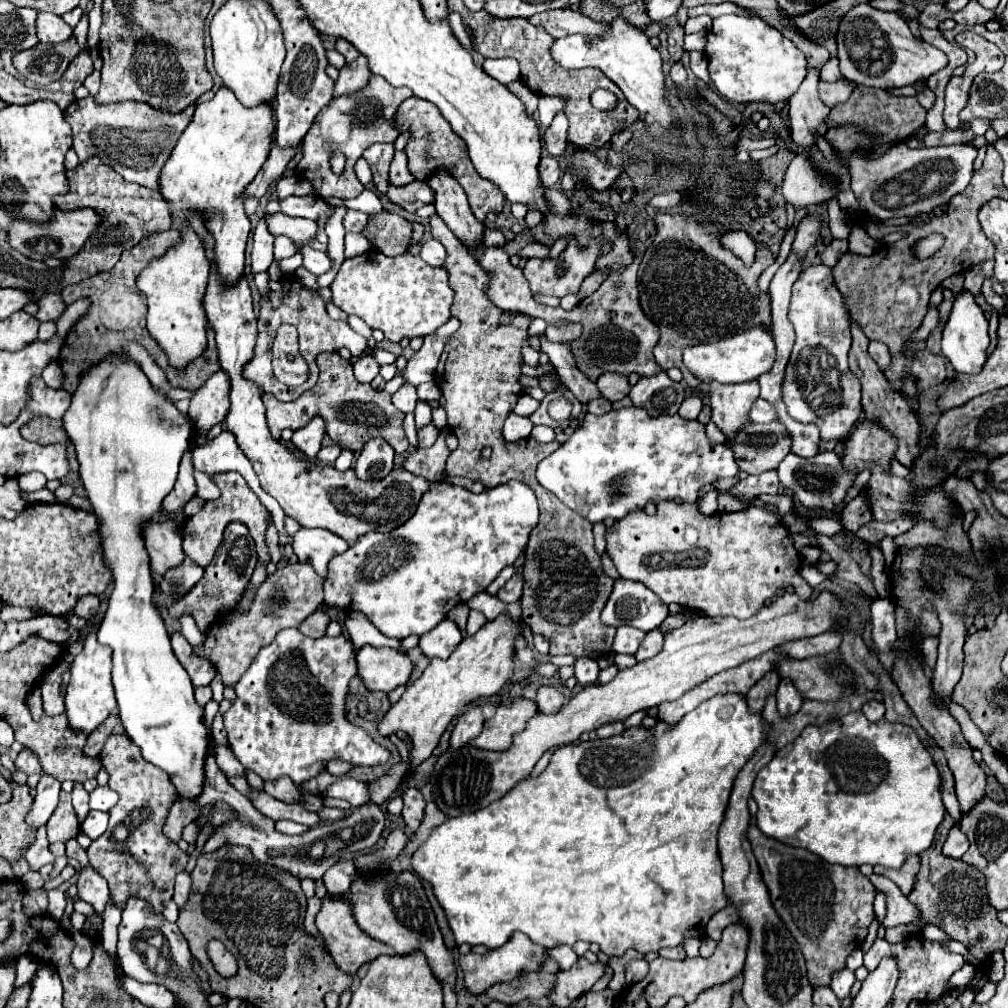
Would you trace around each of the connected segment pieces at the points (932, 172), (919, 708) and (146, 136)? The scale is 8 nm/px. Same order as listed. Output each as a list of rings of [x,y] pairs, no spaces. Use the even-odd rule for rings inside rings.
[[[905,142],[895,144],[877,160],[865,160],[853,154],[853,158],[849,156],[851,190],[855,190],[861,210],[879,220],[931,214],[935,208],[947,206],[955,194],[961,194],[969,186],[975,156],[977,148],[971,144],[911,150]]]
[[[897,658],[895,660],[895,668],[891,672],[897,688],[903,694],[903,700],[907,702],[907,706],[915,712],[917,720],[921,722],[921,726],[927,730],[927,734],[937,742],[937,746],[941,746],[945,750],[949,768],[953,770],[955,776],[955,790],[957,790],[957,798],[961,804],[961,812],[969,812],[977,802],[981,802],[981,798],[985,798],[985,786],[987,786],[987,776],[985,770],[979,762],[973,760],[973,750],[969,746],[969,742],[963,738],[963,732],[957,724],[957,720],[949,714],[949,710],[939,710],[933,704],[933,690],[931,690],[931,678],[925,676],[923,666],[917,662],[909,662],[907,658]]]
[[[87,96],[73,100],[63,114],[73,130],[73,150],[81,162],[85,162],[85,158],[97,156],[127,182],[159,190],[161,166],[165,166],[173,146],[177,144],[177,138],[191,122],[193,110],[195,106],[189,106],[179,114],[167,114],[143,102],[115,102],[101,106],[93,100],[93,96]]]

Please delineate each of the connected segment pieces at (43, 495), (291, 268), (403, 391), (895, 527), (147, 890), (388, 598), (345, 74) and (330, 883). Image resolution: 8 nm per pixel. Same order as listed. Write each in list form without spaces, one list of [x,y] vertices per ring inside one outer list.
[[[43,488],[37,492],[23,492],[23,490],[21,490],[21,496],[23,496],[25,500],[30,501],[29,503],[31,504],[53,503],[56,501],[54,493],[49,491],[47,488]]]
[[[295,254],[295,256],[291,256],[291,258],[285,258],[285,260],[279,260],[277,262],[279,264],[279,268],[281,268],[281,272],[295,272],[303,262],[301,262],[301,254]]]
[[[409,382],[393,394],[393,404],[395,404],[401,412],[405,412],[405,414],[409,414],[409,412],[413,412],[413,410],[415,410],[417,400],[419,400],[419,398],[417,398],[415,386],[413,386],[413,384],[409,384]]]
[[[899,518],[899,520],[893,520],[893,522],[873,520],[865,526],[861,526],[861,530],[855,536],[869,542],[869,544],[877,544],[877,542],[881,542],[883,536],[893,536],[895,538],[895,536],[907,532],[913,524],[915,524],[915,520],[911,520],[911,518]]]
[[[125,734],[109,736],[99,758],[103,762],[103,768],[109,774],[109,788],[119,794],[119,802],[109,810],[109,828],[105,830],[105,834],[101,834],[97,840],[93,840],[91,846],[87,848],[89,862],[97,870],[97,874],[101,874],[107,880],[109,890],[111,890],[111,900],[113,900],[113,904],[117,904],[117,908],[123,910],[127,900],[135,896],[135,898],[147,900],[151,904],[153,912],[161,914],[165,908],[163,902],[173,898],[173,882],[175,882],[177,872],[183,872],[189,862],[187,852],[183,852],[173,840],[169,840],[163,834],[163,826],[165,826],[169,808],[179,798],[177,788],[169,782],[169,774],[165,774],[161,768],[157,768],[157,766],[145,762],[145,758],[141,758],[141,748],[137,744],[133,744]]]
[[[435,480],[421,498],[415,514],[405,524],[389,534],[363,534],[363,538],[345,550],[345,554],[337,554],[337,558],[329,562],[323,588],[325,606],[341,612],[347,608],[363,612],[375,628],[389,638],[407,638],[411,634],[421,636],[435,628],[453,606],[483,592],[507,564],[513,564],[523,552],[537,520],[537,498],[523,482],[511,480],[481,494],[473,494],[463,486]]]
[[[359,56],[355,62],[349,62],[341,72],[339,78],[335,80],[335,92],[333,96],[341,94],[351,94],[361,90],[361,86],[367,86],[371,80],[371,70],[369,64],[365,62],[365,56]]]
[[[353,860],[338,862],[322,877],[329,894],[343,895],[349,891],[356,867]]]

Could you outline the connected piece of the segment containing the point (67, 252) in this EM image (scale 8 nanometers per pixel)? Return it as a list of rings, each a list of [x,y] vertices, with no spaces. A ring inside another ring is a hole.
[[[81,208],[73,212],[55,210],[53,220],[45,228],[41,224],[31,224],[31,222],[13,222],[9,230],[9,242],[15,250],[19,250],[21,254],[33,260],[47,260],[47,258],[67,260],[67,258],[73,258],[77,252],[81,252],[81,246],[93,236],[93,232],[101,224],[103,224],[101,214],[97,214],[97,210],[91,210],[91,208]]]

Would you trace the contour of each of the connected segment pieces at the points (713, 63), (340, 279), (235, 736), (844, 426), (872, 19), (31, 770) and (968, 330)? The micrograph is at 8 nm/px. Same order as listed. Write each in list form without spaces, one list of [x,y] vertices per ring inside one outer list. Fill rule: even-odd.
[[[727,14],[713,20],[713,28],[707,32],[707,46],[705,56],[709,60],[709,76],[719,90],[723,98],[737,104],[779,104],[783,100],[789,100],[801,86],[807,74],[807,60],[805,54],[779,30],[771,28],[767,22],[759,18],[747,18],[747,16],[735,16]]]
[[[367,252],[347,258],[331,284],[331,292],[335,306],[349,316],[359,316],[371,328],[383,330],[385,338],[391,342],[399,342],[403,336],[413,338],[435,332],[437,326],[443,326],[443,322],[451,316],[449,308],[453,302],[447,270],[427,266],[427,262],[423,262],[419,256],[411,256],[409,252],[393,258],[385,254],[369,256]],[[355,292],[359,294],[357,306],[353,302]]]
[[[285,628],[275,640],[265,646],[237,682],[237,702],[223,714],[225,730],[229,738],[229,748],[235,758],[247,768],[259,774],[265,782],[273,782],[281,776],[289,776],[295,784],[307,782],[325,770],[329,760],[343,760],[360,766],[385,764],[391,758],[391,750],[377,744],[361,726],[355,726],[347,718],[347,692],[349,680],[357,674],[355,650],[349,638],[343,634],[337,638],[305,638],[297,628]]]
[[[811,264],[807,266],[797,282],[793,284],[793,296],[791,296],[791,306],[789,306],[789,322],[795,328],[795,348],[791,354],[791,360],[785,370],[785,380],[783,380],[783,402],[787,406],[787,412],[791,418],[803,424],[817,424],[821,430],[823,442],[839,442],[845,444],[851,430],[855,424],[863,418],[863,408],[861,408],[861,382],[859,378],[849,370],[847,364],[847,352],[851,348],[851,320],[849,320],[849,308],[847,308],[847,298],[841,294],[837,288],[831,268],[825,264]]]
[[[859,4],[845,14],[837,34],[837,50],[841,74],[847,80],[883,90],[915,84],[919,78],[929,78],[947,64],[947,56],[935,46],[919,42],[899,14],[877,10],[871,4]]]
[[[23,750],[17,760],[15,760],[15,766],[19,772],[25,772],[25,774],[41,774],[41,764],[37,762],[37,758],[29,752],[29,750]]]
[[[961,290],[959,294],[955,294],[953,308],[951,308],[949,320],[943,328],[943,338],[941,340],[941,352],[951,362],[955,372],[977,374],[977,370],[981,370],[981,366],[987,360],[987,356],[985,356],[985,350],[989,346],[987,328],[989,328],[989,322],[983,318],[983,310],[975,302],[975,296],[969,290]]]

